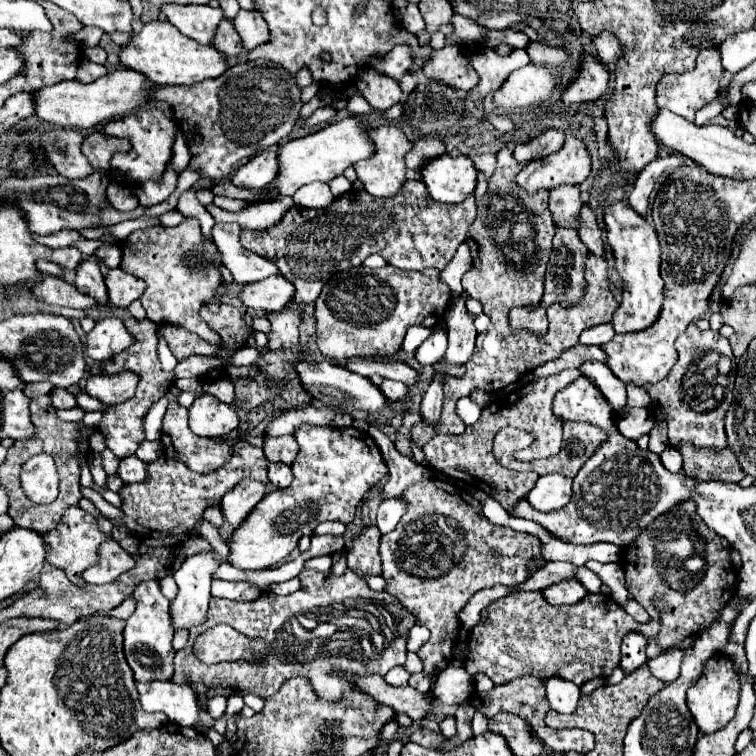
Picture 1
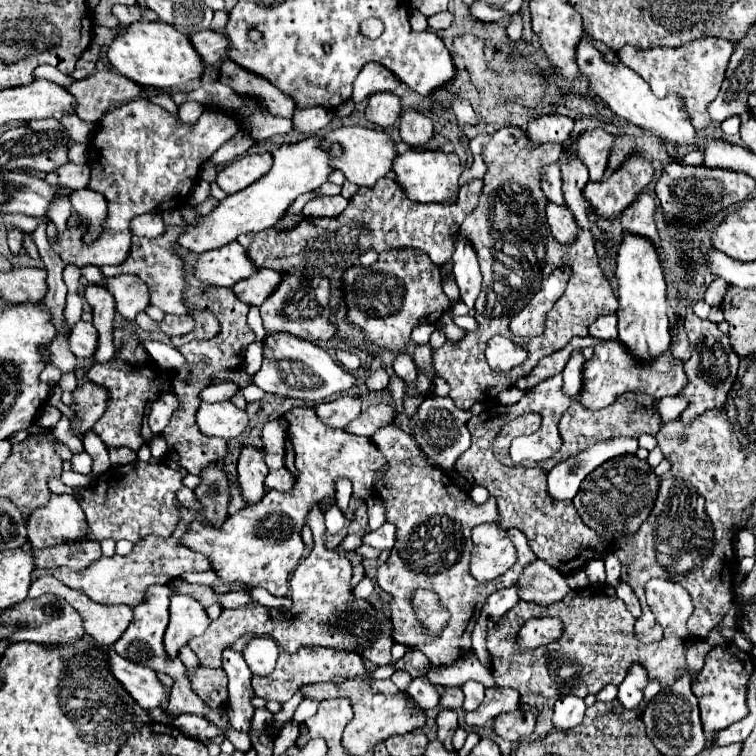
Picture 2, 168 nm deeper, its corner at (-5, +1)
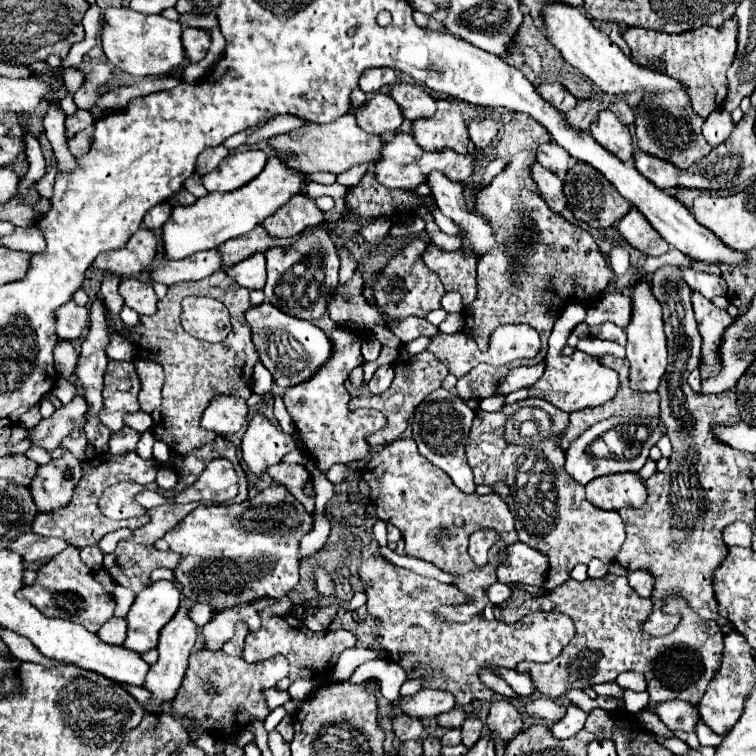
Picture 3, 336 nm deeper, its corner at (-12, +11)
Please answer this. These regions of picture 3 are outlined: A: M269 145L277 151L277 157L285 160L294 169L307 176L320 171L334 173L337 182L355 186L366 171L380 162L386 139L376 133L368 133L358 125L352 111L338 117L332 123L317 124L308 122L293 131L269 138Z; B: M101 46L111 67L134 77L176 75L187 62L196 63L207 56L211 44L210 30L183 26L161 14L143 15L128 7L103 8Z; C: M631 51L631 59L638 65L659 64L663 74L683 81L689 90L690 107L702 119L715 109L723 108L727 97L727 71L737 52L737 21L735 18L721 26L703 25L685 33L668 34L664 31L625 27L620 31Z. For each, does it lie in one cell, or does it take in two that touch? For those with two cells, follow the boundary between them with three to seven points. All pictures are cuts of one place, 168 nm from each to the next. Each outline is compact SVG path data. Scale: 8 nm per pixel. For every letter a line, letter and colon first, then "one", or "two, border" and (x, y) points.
A: two, border (370, 167), (365, 163), (358, 164), (338, 176)
B: two, border (184, 27), (181, 37), (187, 61)
C: one

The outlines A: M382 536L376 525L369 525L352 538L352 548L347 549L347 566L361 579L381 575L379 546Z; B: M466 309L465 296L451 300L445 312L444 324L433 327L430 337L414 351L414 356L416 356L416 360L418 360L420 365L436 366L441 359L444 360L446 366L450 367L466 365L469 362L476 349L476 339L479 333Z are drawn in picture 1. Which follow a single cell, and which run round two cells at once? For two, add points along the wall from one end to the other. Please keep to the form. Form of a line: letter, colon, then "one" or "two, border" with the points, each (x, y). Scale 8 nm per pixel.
A: one
B: two, border (444, 324), (447, 333), (447, 344), (443, 358)

